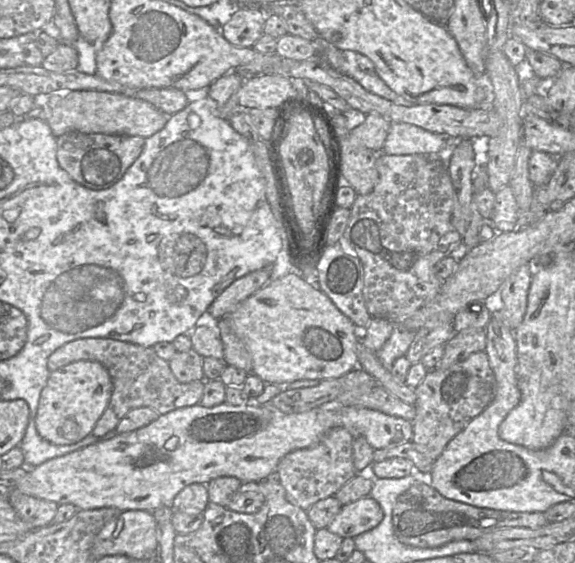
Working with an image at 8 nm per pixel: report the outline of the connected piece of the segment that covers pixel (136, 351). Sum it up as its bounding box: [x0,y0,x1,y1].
[47,338,204,437]

